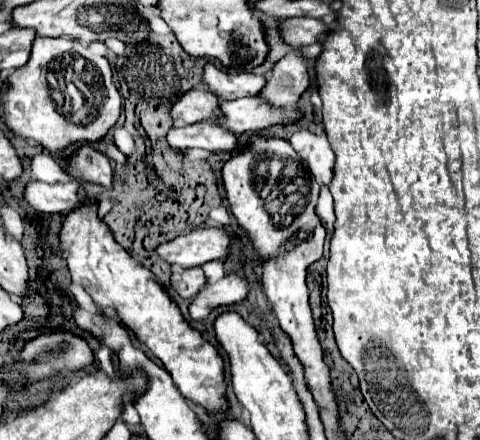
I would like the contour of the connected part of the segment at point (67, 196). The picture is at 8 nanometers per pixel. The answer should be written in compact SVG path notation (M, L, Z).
M27 182L23 190L23 200L41 214L63 214L71 208L81 204L77 190L81 184L67 182L67 184L45 184L45 182Z

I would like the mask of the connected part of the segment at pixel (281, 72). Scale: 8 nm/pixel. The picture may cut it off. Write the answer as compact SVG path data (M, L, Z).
M291 52L273 66L271 78L265 82L265 88L261 88L257 98L267 100L267 104L277 104L277 108L293 108L307 86L307 64L299 52Z

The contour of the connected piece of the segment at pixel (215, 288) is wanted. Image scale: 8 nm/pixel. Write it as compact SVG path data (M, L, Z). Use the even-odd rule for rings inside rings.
M229 274L215 284L207 284L189 304L191 320L205 320L217 306L241 302L247 296L247 282L241 274Z

